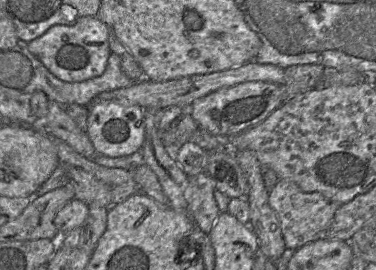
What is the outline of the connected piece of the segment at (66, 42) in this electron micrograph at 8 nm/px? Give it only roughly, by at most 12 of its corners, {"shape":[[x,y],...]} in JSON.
{"shape":[[54,25],[28,50],[58,79],[101,76],[109,27]]}

